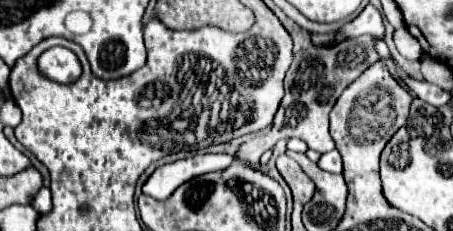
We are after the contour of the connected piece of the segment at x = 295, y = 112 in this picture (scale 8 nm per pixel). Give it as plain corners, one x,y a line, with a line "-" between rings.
356,37
348,39
340,45
322,45
308,47
304,51
294,53
294,61
284,79
284,97
274,117
274,125
266,136
256,137
240,146
235,158
244,165
259,163
261,156
276,144
278,139
298,137
308,143
310,149
321,154
332,151
336,145
329,132
329,113
340,97
340,93
372,63
376,63
378,53
374,51
372,37

